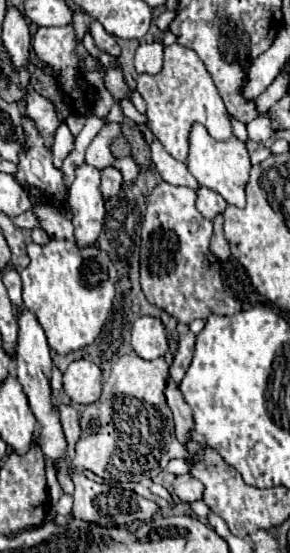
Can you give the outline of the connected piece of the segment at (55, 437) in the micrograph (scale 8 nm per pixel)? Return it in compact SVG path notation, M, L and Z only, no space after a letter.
M22 307L22 313L16 313L18 319L18 341L16 341L16 379L22 385L30 409L36 415L40 423L40 435L42 435L42 453L56 461L64 451L66 451L66 439L62 433L62 425L58 419L58 411L52 407L50 401L50 375L52 375L52 359L50 359L50 349L46 343L44 329L40 327L38 319L34 313L30 313L26 307Z

